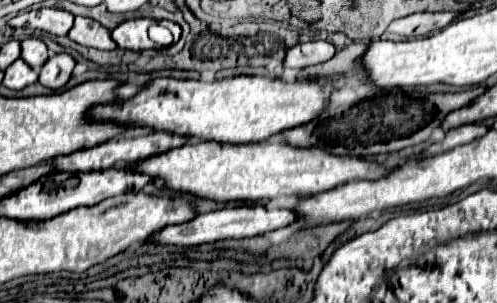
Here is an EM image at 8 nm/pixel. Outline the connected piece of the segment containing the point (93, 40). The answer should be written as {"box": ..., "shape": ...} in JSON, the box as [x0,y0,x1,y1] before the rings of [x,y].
{"box":[68,17,116,49],"shape":[[[76,17],[74,27],[70,29],[68,37],[84,47],[94,47],[94,49],[116,49],[110,31],[102,27],[98,21],[88,19],[88,17]]]}

